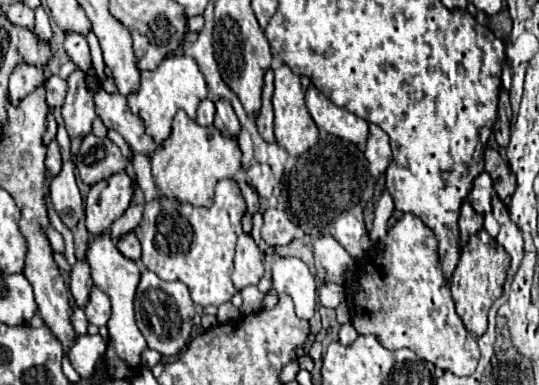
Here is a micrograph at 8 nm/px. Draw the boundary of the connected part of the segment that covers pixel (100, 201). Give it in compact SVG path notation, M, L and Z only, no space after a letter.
M126 172L114 174L92 186L86 198L86 228L92 236L106 234L116 218L124 214L134 194L134 182Z

